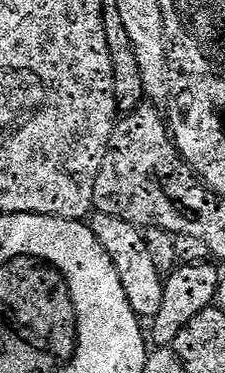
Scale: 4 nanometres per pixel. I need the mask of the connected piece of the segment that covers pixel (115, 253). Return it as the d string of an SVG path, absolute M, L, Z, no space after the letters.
M98 211L88 217L87 223L95 238L99 238L99 246L103 246L111 262L115 262L115 270L119 270L119 282L123 282L123 294L127 294L131 310L135 310L135 314L142 321L152 321L153 316L159 314L161 309L165 282L163 274L151 258L151 250L147 250L144 231L131 222L123 222L123 218L115 218L111 214Z

